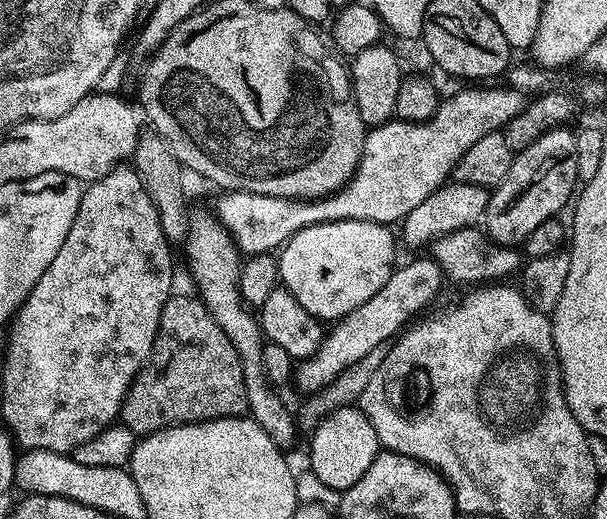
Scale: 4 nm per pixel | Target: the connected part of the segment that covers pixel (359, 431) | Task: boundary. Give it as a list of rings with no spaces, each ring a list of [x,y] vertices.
[[[355,405],[338,408],[337,411],[326,416],[311,431],[312,463],[310,469],[317,474],[319,480],[338,491],[349,490],[366,473],[366,468],[374,464],[376,455],[381,453],[382,447],[378,436],[363,411]]]

